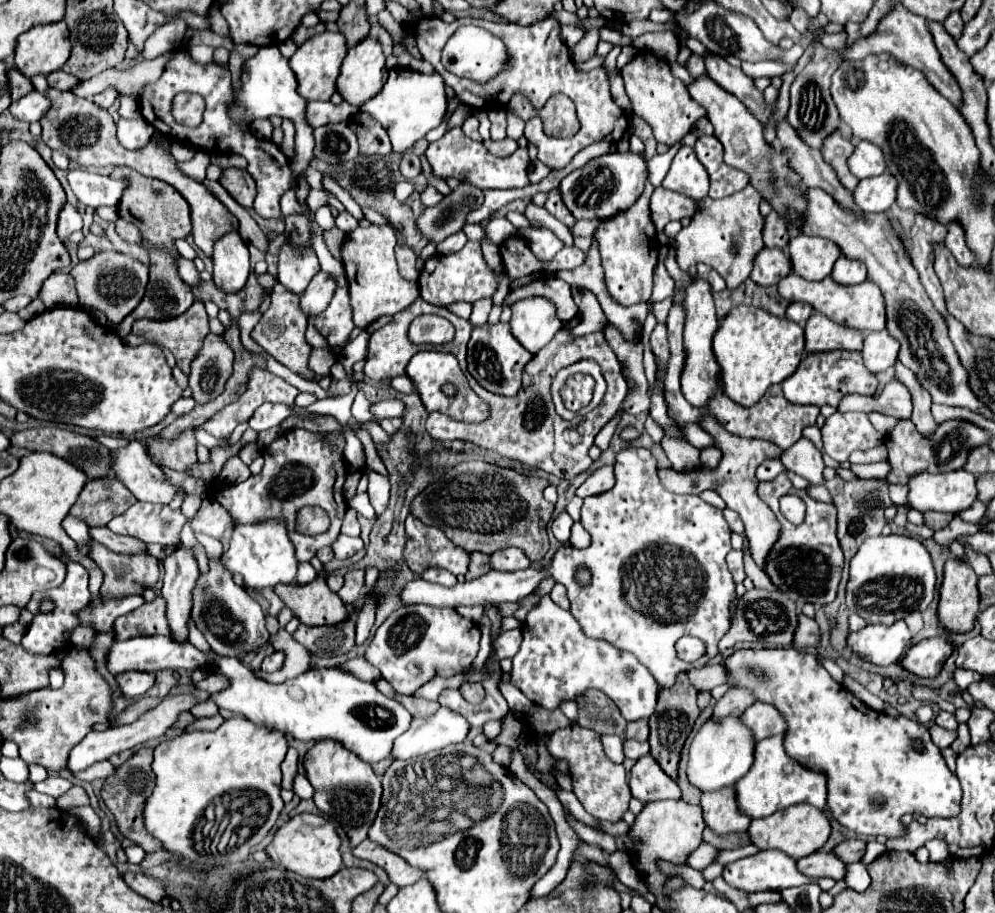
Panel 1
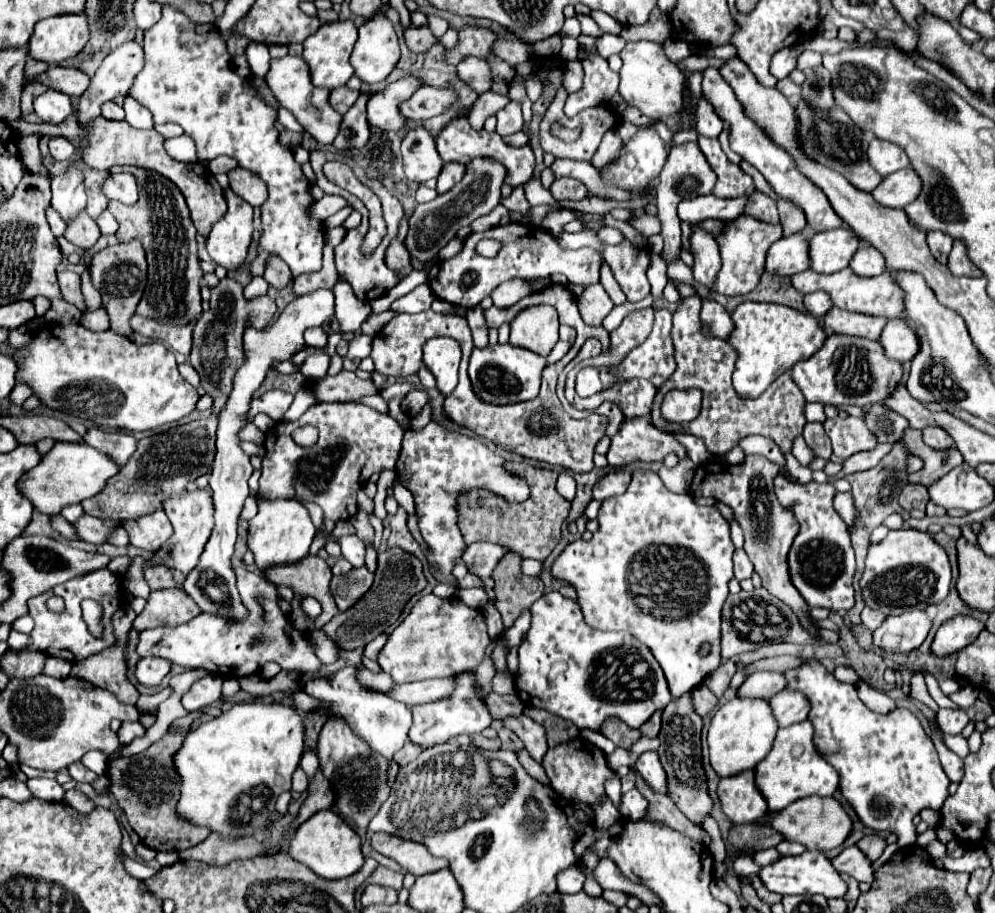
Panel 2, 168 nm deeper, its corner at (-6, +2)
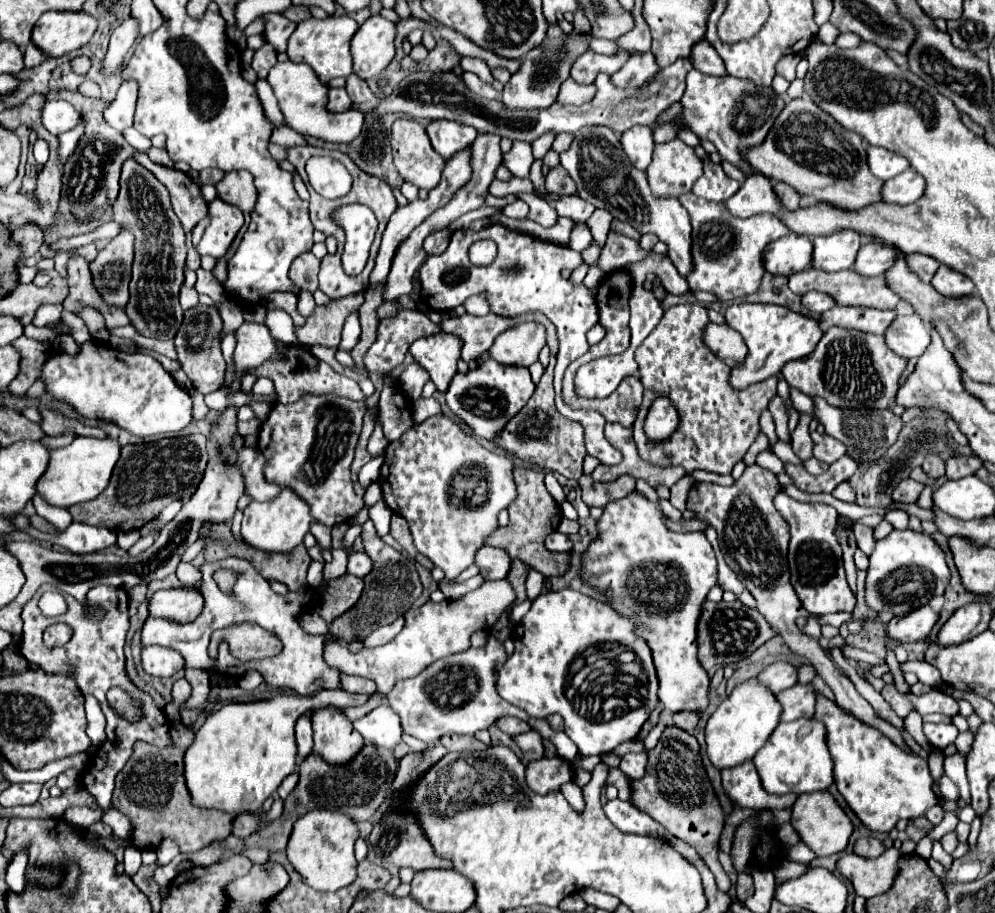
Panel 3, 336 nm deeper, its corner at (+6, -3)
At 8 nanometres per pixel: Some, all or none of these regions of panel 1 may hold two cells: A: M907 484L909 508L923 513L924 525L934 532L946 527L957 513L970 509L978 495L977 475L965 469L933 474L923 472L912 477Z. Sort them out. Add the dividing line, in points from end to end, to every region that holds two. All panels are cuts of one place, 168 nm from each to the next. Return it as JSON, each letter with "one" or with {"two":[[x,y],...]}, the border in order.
{"A":{"two":[[923,513],[926,510],[935,510],[955,514]]}}

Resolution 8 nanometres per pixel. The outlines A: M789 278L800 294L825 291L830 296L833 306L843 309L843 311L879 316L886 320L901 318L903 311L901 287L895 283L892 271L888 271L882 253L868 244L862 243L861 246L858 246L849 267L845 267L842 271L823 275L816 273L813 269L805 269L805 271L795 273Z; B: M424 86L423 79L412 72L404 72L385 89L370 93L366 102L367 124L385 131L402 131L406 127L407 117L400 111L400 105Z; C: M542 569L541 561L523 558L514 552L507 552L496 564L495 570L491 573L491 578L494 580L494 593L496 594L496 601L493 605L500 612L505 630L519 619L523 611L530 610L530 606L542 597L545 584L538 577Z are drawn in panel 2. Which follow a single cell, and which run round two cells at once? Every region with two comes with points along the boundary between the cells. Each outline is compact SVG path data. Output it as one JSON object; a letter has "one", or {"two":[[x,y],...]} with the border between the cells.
{"A":{"two":[[848,268],[860,276],[874,276],[887,271]]},"B":"one","C":{"two":[[523,558],[520,562],[520,569],[528,575],[537,576]]}}

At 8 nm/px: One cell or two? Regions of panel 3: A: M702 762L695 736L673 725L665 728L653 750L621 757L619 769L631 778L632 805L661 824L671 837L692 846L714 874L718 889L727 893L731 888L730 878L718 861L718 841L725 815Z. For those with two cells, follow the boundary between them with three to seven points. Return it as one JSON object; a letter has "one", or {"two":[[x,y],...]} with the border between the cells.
{"A":{"two":[[647,751],[644,774],[640,779],[631,780]]}}

